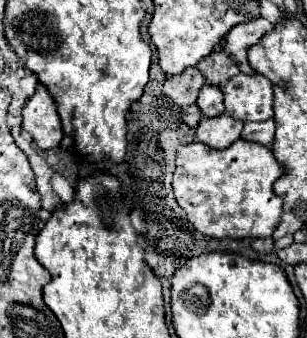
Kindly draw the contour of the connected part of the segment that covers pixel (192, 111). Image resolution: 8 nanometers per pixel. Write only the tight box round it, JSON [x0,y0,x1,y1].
[183,105,201,129]

